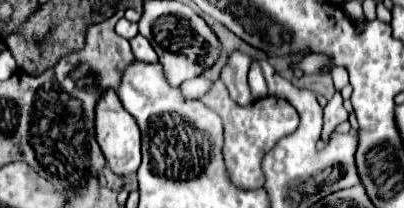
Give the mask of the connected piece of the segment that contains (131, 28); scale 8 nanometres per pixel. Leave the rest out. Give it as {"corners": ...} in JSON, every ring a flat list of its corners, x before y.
{"corners":[[121,18,117,22,117,34,123,36,123,38,127,38,127,40,131,40,131,38,135,38,139,34,139,30,137,30,137,24,129,22,127,18]]}

